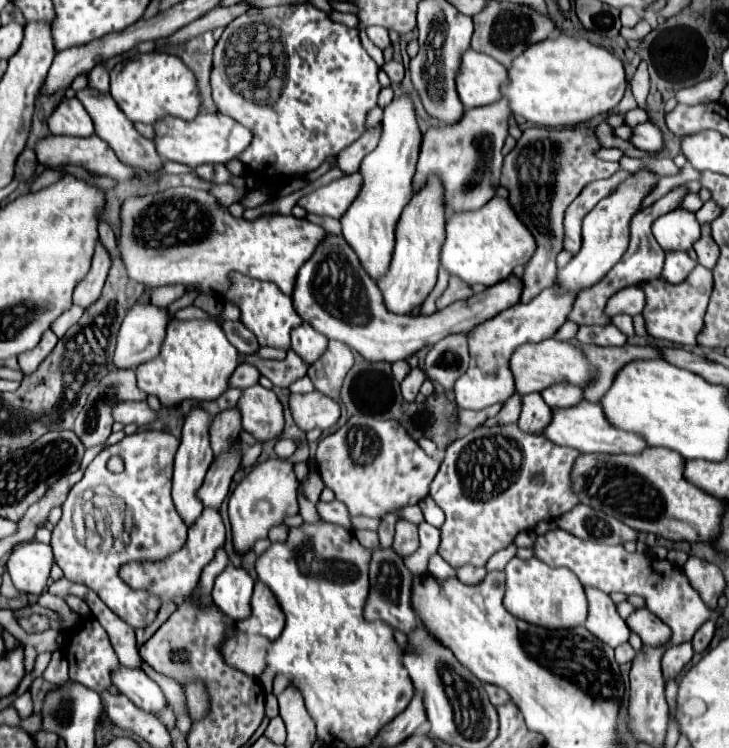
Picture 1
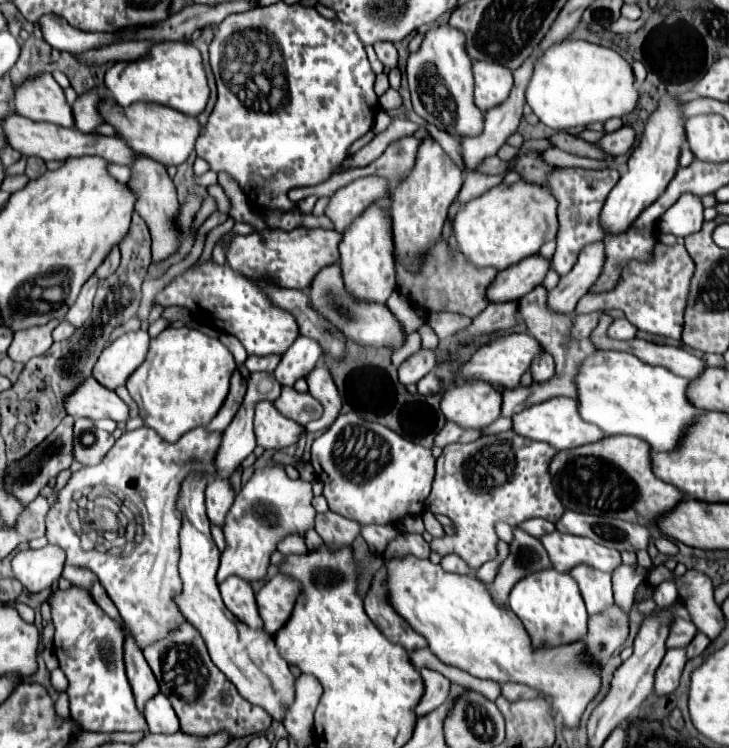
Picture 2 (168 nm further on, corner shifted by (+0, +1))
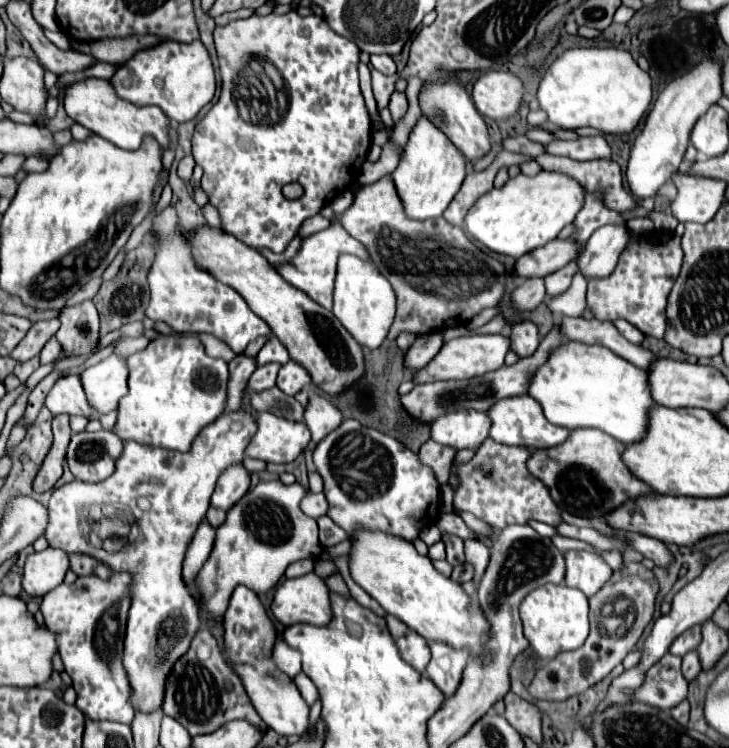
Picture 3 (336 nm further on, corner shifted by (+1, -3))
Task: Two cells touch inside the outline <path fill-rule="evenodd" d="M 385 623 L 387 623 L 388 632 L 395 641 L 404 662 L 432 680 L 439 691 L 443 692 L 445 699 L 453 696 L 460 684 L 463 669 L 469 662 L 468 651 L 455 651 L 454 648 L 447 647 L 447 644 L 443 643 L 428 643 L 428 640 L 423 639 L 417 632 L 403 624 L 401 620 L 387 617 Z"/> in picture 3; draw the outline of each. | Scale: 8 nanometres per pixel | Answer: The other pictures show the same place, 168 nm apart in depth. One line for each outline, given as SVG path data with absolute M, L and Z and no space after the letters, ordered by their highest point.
M387 617L385 623L387 623L388 632L395 641L401 658L405 663L413 666L417 672L424 675L431 656L428 640L423 639L401 620Z
M429 643L431 650L430 662L424 675L443 692L446 698L455 694L462 672L468 664L468 651L455 651L443 643Z

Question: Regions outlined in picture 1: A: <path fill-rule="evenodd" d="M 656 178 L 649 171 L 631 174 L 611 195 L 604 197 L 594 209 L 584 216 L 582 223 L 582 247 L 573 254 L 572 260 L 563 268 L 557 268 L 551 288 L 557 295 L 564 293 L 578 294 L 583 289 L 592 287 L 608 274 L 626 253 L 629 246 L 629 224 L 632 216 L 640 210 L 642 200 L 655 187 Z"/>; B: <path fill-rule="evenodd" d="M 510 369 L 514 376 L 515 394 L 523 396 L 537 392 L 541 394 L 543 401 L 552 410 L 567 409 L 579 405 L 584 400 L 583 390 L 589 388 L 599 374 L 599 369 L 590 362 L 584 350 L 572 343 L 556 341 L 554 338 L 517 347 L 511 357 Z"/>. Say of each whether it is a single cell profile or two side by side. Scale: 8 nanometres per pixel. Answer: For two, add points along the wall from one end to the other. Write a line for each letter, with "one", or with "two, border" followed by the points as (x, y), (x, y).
A: one
B: two, border (582, 390), (576, 384), (557, 382), (547, 386), (541, 393)

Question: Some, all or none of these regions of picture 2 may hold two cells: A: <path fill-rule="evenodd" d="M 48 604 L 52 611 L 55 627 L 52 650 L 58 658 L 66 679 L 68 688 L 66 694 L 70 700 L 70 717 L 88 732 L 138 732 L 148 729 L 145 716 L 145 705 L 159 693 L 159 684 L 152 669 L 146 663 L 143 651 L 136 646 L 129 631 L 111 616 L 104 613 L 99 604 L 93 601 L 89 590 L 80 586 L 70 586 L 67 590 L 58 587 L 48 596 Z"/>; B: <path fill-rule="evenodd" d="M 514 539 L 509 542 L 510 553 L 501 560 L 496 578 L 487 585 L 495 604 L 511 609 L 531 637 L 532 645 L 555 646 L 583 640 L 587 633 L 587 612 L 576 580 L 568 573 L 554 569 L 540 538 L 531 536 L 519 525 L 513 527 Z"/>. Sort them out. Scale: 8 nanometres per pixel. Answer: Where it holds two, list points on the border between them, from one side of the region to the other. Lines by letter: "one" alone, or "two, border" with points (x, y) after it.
A: two, border (126, 630), (124, 632), (123, 646), (124, 671), (131, 688), (135, 706), (142, 713)
B: two, border (552, 567), (534, 571), (522, 577), (508, 593), (506, 603), (509, 608)

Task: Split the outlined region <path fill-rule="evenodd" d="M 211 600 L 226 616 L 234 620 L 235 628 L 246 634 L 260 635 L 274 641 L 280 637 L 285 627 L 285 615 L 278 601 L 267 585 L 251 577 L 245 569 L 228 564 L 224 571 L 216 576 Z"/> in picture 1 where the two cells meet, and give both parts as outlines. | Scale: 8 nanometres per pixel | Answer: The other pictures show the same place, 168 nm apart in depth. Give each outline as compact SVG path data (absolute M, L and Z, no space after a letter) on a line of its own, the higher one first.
M228 564L216 576L210 599L226 616L239 622L250 615L255 580L245 569Z
M257 579L250 606L250 615L235 622L235 628L246 634L260 635L269 641L278 639L285 627L284 612L269 587Z

